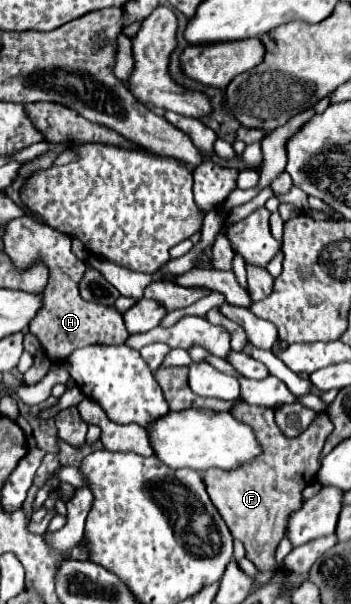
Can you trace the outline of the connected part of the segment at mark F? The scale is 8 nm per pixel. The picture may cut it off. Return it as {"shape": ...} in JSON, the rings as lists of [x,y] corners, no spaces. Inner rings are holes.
{"shape":[[[237,402],[229,412],[231,416],[253,428],[263,452],[255,456],[251,464],[241,464],[231,472],[223,472],[221,468],[209,468],[203,474],[203,482],[213,506],[223,516],[233,538],[243,542],[247,558],[261,570],[261,574],[255,578],[257,584],[267,584],[267,580],[271,580],[271,570],[277,566],[273,554],[277,544],[285,536],[287,516],[295,508],[299,508],[299,504],[303,502],[301,492],[305,490],[305,486],[311,484],[311,480],[317,478],[321,450],[327,436],[333,432],[333,424],[331,418],[325,412],[321,412],[315,416],[313,424],[309,424],[309,428],[301,436],[287,438],[283,436],[283,432],[279,432],[271,408],[259,408],[247,402]]]}

